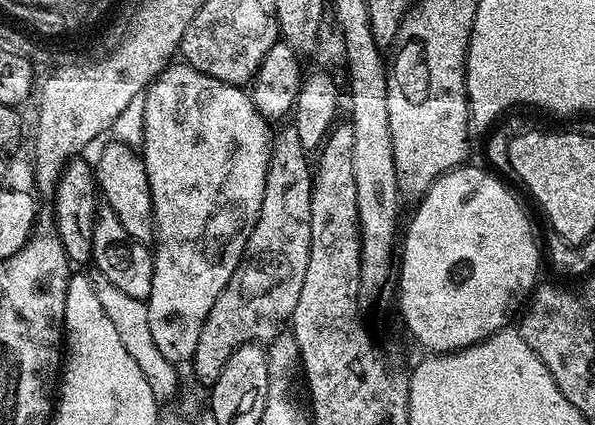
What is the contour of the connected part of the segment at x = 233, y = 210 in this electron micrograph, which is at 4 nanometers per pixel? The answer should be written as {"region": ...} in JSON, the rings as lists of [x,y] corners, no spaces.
{"region":[[[181,60],[171,61],[170,65],[165,70],[158,73],[158,77],[146,87],[144,91],[144,99],[146,103],[142,106],[142,148],[140,147],[140,155],[142,162],[146,166],[148,184],[151,190],[151,208],[153,210],[153,246],[152,253],[154,255],[154,271],[152,272],[152,292],[149,298],[145,299],[146,307],[148,308],[148,329],[152,331],[152,342],[156,344],[156,348],[160,348],[160,356],[164,356],[172,363],[183,364],[182,362],[189,363],[193,359],[196,352],[196,340],[200,340],[200,328],[204,328],[204,320],[208,316],[208,312],[212,312],[212,304],[216,304],[216,296],[220,296],[220,292],[224,292],[224,288],[228,284],[228,280],[232,280],[232,272],[242,263],[242,253],[246,250],[248,244],[248,235],[250,229],[254,227],[254,221],[258,219],[260,212],[260,204],[264,200],[264,184],[268,176],[268,166],[270,164],[270,150],[272,147],[272,130],[270,134],[270,126],[266,123],[267,115],[256,105],[255,99],[245,94],[245,89],[242,86],[230,86],[226,82],[216,80],[212,76],[208,76],[204,72],[200,72],[196,68],[192,68],[188,63]]]}

